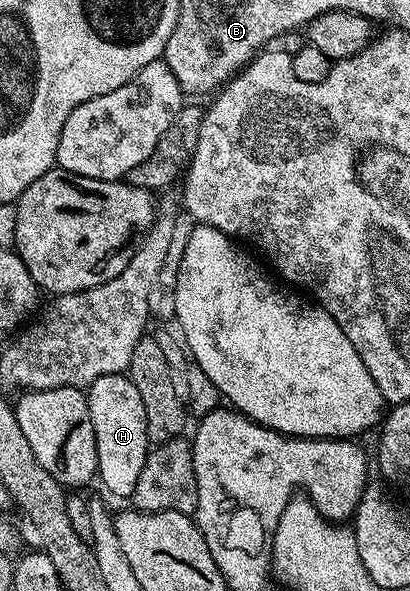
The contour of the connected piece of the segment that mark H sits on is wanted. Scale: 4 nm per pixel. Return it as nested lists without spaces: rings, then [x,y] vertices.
[[[125,374],[99,376],[87,388],[91,422],[95,424],[95,448],[97,449],[97,472],[102,482],[117,498],[132,499],[135,480],[143,472],[143,464],[149,455],[151,443],[147,436],[147,415],[143,412],[143,400],[139,397],[139,388]]]

